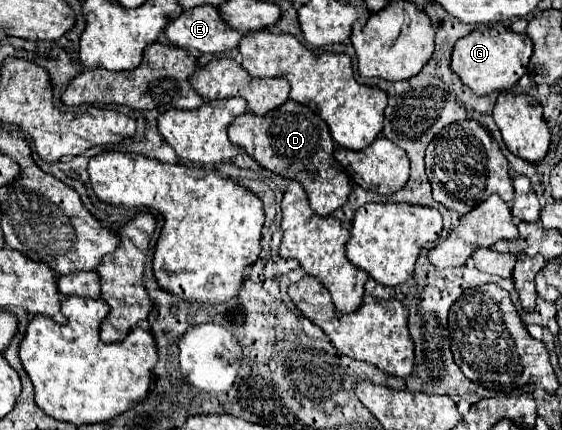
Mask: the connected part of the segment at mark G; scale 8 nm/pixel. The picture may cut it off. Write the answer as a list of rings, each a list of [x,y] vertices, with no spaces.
[[[499,24],[499,30],[495,26],[491,28],[475,28],[473,32],[469,32],[467,36],[459,38],[455,48],[453,48],[453,58],[451,58],[451,68],[455,74],[459,74],[459,78],[471,88],[475,90],[475,94],[489,94],[495,90],[509,90],[515,82],[519,82],[519,78],[525,74],[529,58],[533,54],[533,42],[527,34],[517,34],[511,28]]]

